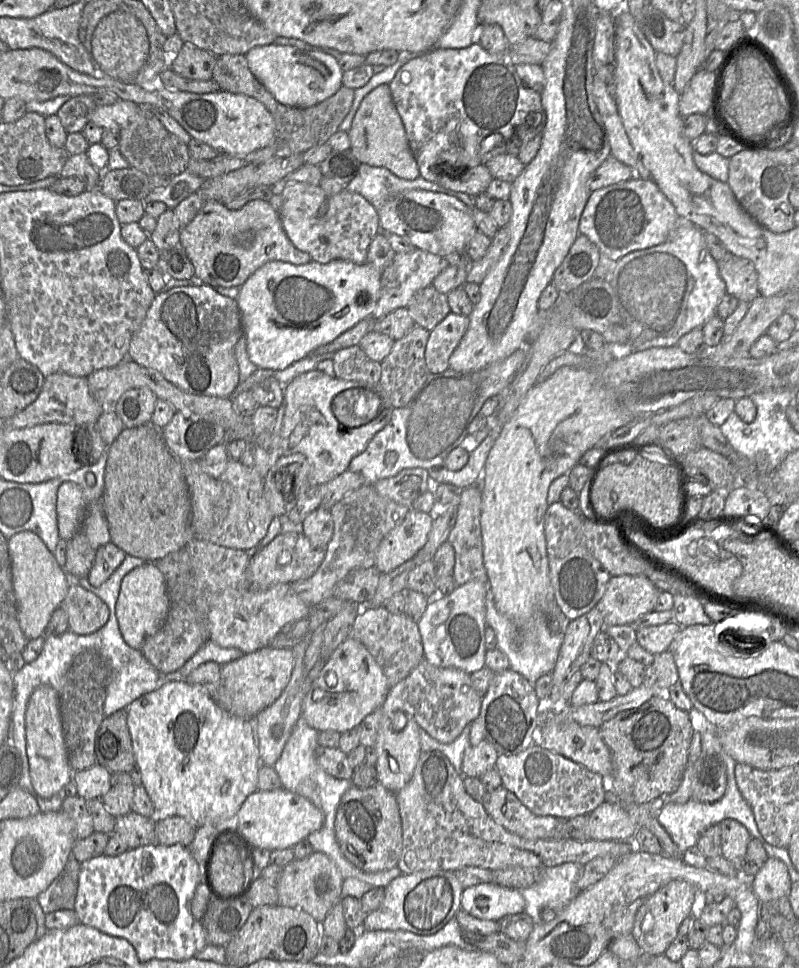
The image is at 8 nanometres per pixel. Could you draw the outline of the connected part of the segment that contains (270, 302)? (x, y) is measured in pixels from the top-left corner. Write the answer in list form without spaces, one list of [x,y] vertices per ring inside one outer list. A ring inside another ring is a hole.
[[[311,260],[310,262],[302,265],[294,265],[283,261],[270,261],[265,263],[240,286],[239,294],[235,299],[241,314],[242,330],[247,340],[247,352],[249,359],[258,368],[283,370],[294,362],[305,358],[319,346],[332,342],[363,319],[370,318],[380,297],[381,275],[382,271],[368,262],[364,264],[355,264],[346,260],[333,260],[328,263],[319,263]]]

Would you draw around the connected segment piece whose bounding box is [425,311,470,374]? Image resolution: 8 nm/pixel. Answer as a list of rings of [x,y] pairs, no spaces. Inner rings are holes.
[[[452,311],[431,331],[425,349],[425,361],[432,374],[449,368],[449,359],[468,329],[468,316]]]

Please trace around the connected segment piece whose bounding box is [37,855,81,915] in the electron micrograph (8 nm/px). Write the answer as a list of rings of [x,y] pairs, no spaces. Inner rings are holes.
[[[70,855],[63,870],[52,883],[37,896],[43,912],[74,910],[81,863]]]

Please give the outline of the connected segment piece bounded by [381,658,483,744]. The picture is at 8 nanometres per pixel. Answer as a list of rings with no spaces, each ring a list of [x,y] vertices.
[[[424,658],[405,679],[389,689],[381,708],[384,713],[403,712],[411,716],[431,737],[448,744],[479,717],[482,698],[473,688],[470,674],[457,668],[434,666]]]

